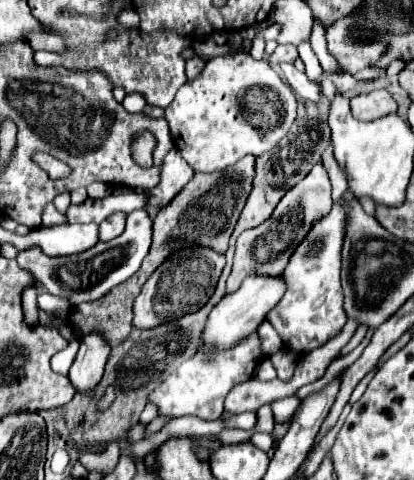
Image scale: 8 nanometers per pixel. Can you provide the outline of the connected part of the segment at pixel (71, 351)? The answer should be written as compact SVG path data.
M71 341L63 351L59 351L59 353L53 357L53 361L51 361L53 371L67 375L69 367L71 367L73 361L75 361L75 353L77 353L77 351L79 351L79 341Z

